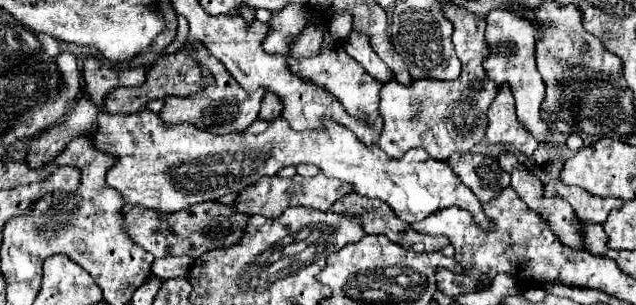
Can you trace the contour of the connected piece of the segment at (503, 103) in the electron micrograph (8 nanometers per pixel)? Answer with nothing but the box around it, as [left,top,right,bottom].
[487,87,539,155]

